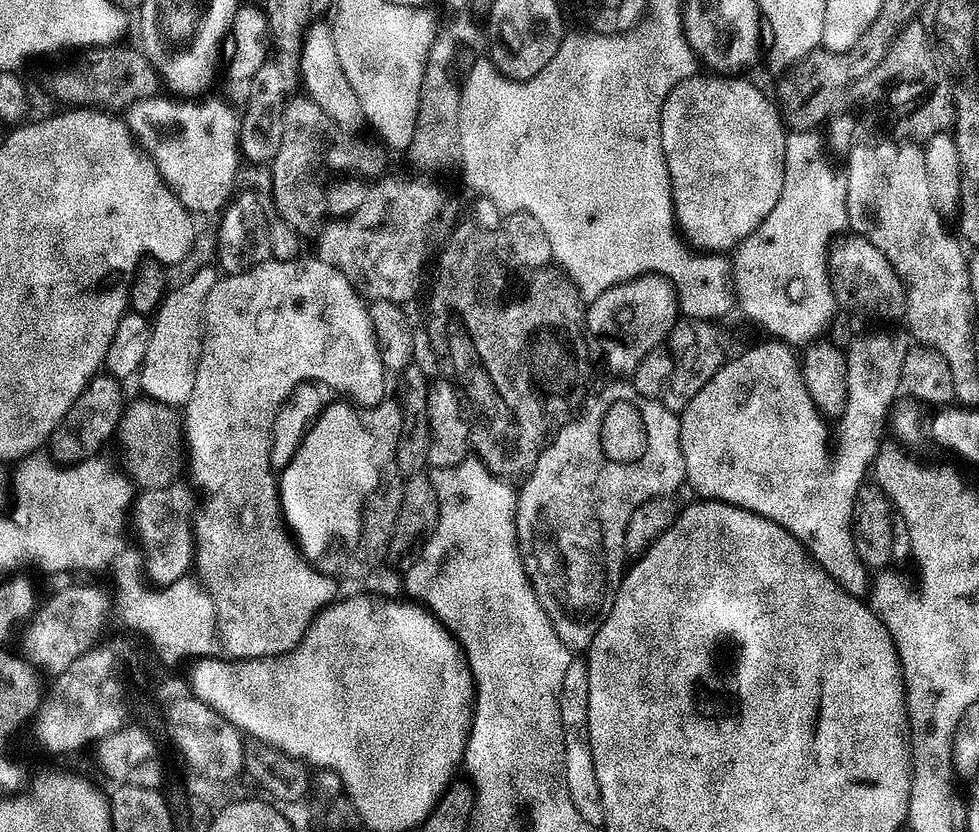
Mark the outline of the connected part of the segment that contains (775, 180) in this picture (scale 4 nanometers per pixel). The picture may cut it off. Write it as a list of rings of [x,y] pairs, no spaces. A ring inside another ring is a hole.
[[[693,70],[688,77],[678,81],[672,87],[662,106],[660,133],[662,134],[662,150],[672,183],[672,209],[676,211],[676,222],[683,239],[693,249],[705,254],[724,254],[735,249],[736,245],[743,242],[747,236],[754,234],[754,230],[758,230],[758,226],[762,226],[766,214],[770,214],[770,210],[774,210],[774,206],[778,206],[778,198],[782,198],[784,163],[786,162],[786,146],[788,145],[786,125],[783,116],[780,115],[777,101],[769,93],[768,97],[758,85],[759,83],[750,80],[714,76],[704,70]]]

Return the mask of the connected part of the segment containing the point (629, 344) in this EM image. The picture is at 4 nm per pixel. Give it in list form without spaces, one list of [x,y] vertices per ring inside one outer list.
[[[649,274],[606,290],[590,304],[588,328],[593,337],[601,336],[600,348],[616,372],[631,374],[650,350],[669,339],[678,319],[678,289],[667,275]]]

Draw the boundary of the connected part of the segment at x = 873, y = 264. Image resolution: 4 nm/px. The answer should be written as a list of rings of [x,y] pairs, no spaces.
[[[848,235],[839,241],[841,244],[837,248],[835,245],[831,249],[828,258],[828,274],[832,278],[832,291],[836,293],[837,305],[853,313],[865,312],[868,316],[877,316],[880,320],[896,320],[899,316],[901,319],[908,306],[908,290],[895,265],[867,236]]]

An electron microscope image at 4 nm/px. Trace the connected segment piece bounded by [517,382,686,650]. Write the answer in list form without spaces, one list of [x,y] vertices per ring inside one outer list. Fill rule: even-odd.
[[[608,384],[596,397],[593,395],[587,401],[586,407],[567,426],[553,437],[552,443],[544,448],[534,470],[523,481],[524,484],[518,488],[518,515],[517,531],[518,543],[521,548],[521,555],[525,561],[525,567],[530,575],[533,588],[540,597],[540,604],[543,605],[552,624],[556,627],[556,633],[562,638],[564,645],[573,650],[587,649],[592,639],[600,632],[603,623],[610,614],[610,610],[616,601],[616,595],[620,592],[620,584],[624,581],[626,563],[626,545],[628,543],[628,526],[632,515],[642,506],[642,502],[653,500],[656,496],[667,496],[675,493],[676,487],[685,483],[686,473],[684,471],[684,454],[680,445],[682,439],[682,420],[676,416],[655,396],[648,396],[640,391],[635,384]]]

